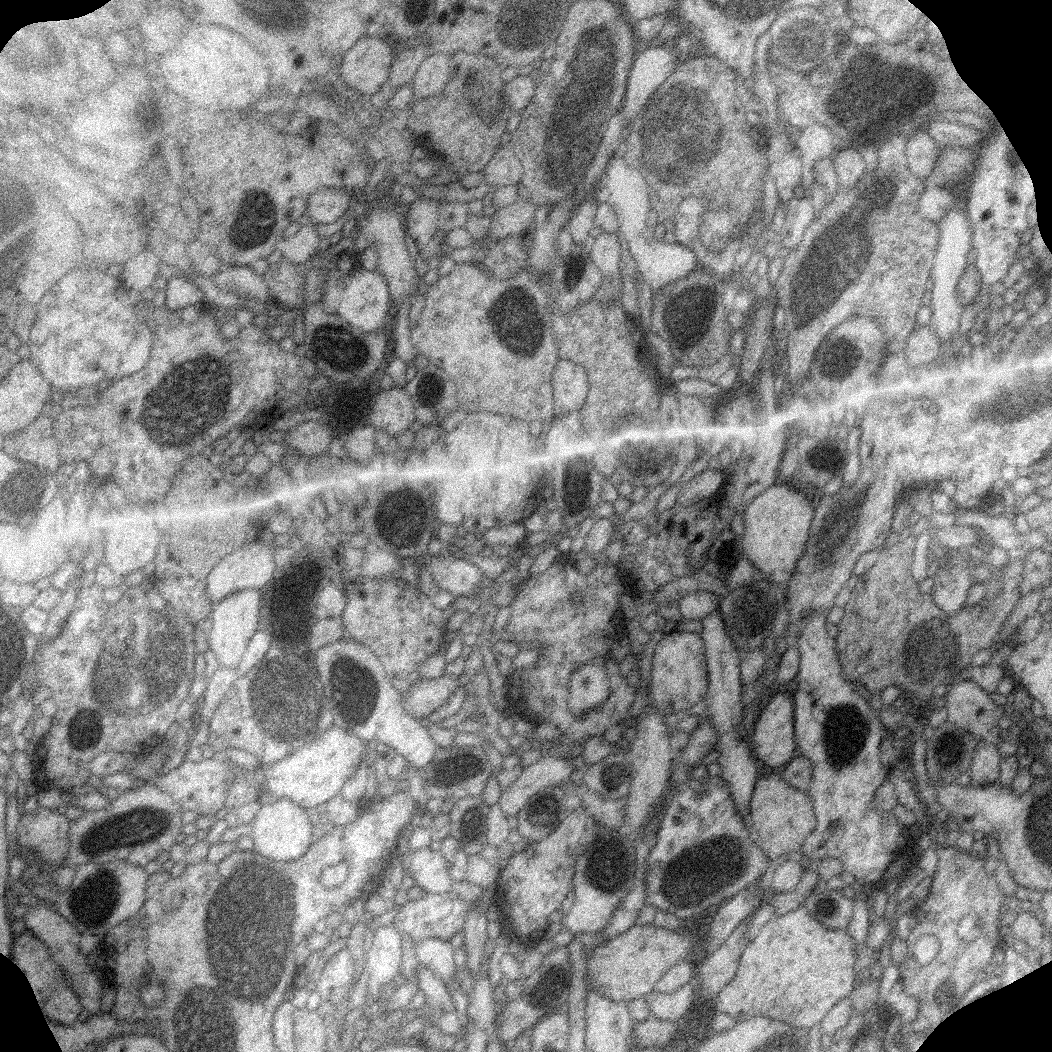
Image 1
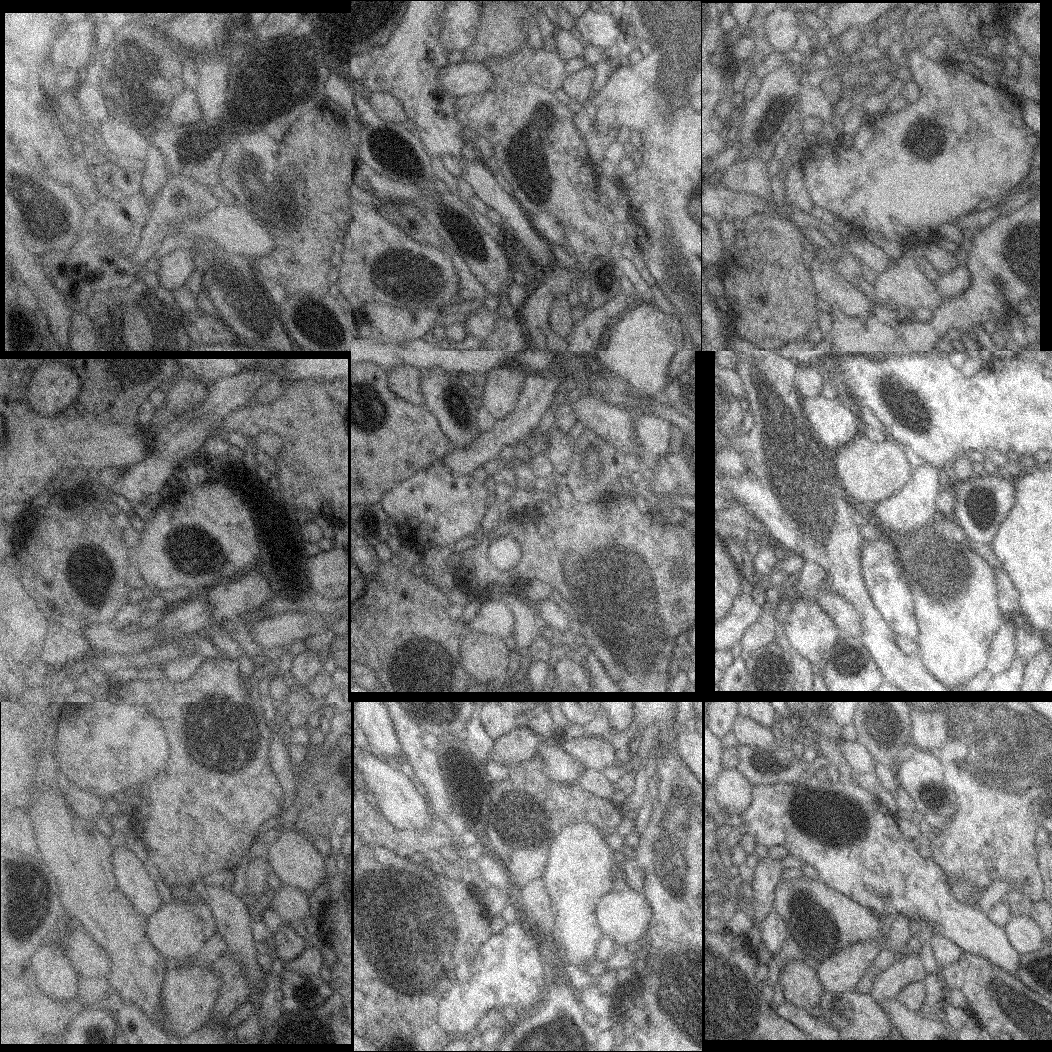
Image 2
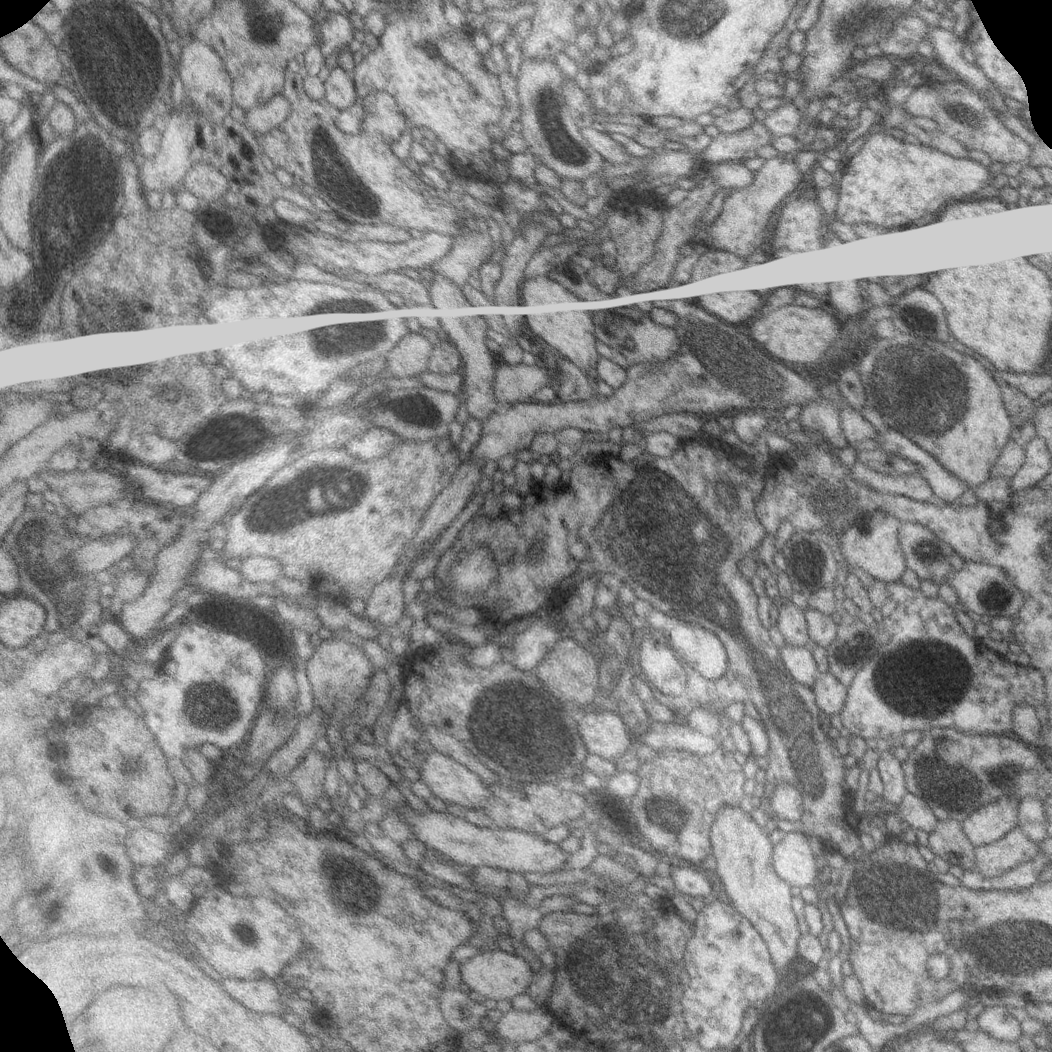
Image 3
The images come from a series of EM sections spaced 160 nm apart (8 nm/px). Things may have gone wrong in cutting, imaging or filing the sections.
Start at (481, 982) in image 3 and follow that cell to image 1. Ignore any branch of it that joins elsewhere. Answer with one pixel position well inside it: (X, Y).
(133, 543)

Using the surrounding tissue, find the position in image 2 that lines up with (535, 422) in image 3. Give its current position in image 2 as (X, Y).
(540, 445)

